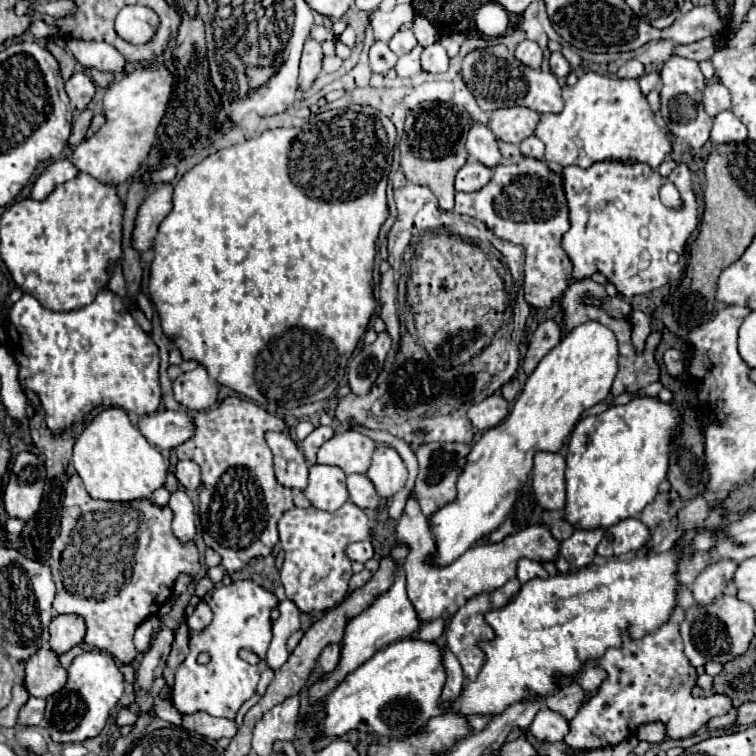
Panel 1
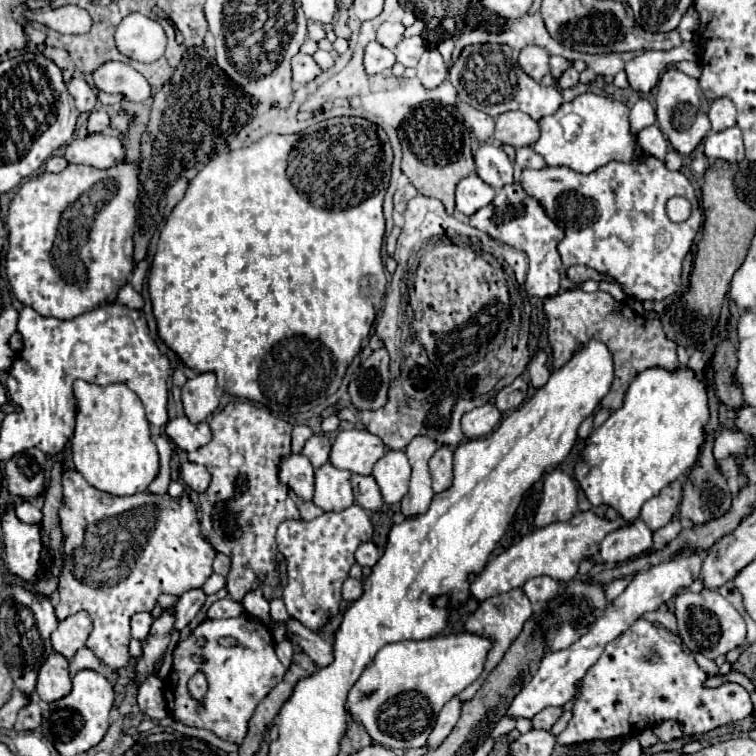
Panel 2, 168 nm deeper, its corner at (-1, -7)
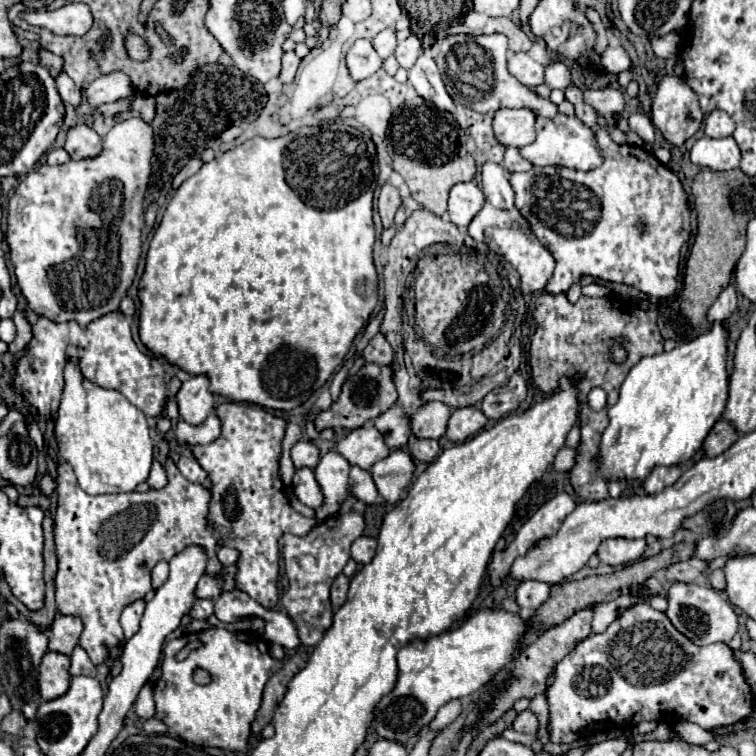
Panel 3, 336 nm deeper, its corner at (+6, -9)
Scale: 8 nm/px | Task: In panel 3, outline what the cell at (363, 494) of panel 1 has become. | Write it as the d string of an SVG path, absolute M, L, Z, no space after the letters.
M354 466L350 470L350 492L366 504L374 504L378 498L378 492L376 492L376 486L374 486L370 472L362 470L358 466Z

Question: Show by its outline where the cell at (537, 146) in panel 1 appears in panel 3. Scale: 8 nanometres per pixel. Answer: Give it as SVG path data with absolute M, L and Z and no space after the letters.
M508 148L504 156L504 168L508 172L526 172L532 168L532 164L520 156L518 148Z

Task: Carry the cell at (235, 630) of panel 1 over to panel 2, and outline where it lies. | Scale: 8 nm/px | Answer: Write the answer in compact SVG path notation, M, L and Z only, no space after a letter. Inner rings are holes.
M247 614L239 618L227 618L227 620L205 620L191 632L187 640L179 642L173 650L173 670L165 680L167 710L173 718L181 720L183 724L205 728L215 736L239 746L247 734L247 724L255 712L255 706L269 694L273 686L277 686L283 680L283 674L285 674L285 666L275 656L275 640L267 626L255 622ZM197 636L205 638L205 646L195 644ZM221 636L233 636L237 644L229 648L219 646L217 640ZM193 654L199 654L205 660L193 662L191 660ZM197 670L203 670L209 682L209 690L201 702L203 706L195 702L195 698L189 694L187 688L189 678Z

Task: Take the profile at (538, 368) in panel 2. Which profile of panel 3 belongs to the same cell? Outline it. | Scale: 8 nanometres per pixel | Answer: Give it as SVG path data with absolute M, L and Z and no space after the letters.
M516 372L506 386L500 386L500 388L494 388L492 392L488 392L488 396L484 396L480 408L490 420L500 420L506 414L514 412L524 400L526 400L526 382Z

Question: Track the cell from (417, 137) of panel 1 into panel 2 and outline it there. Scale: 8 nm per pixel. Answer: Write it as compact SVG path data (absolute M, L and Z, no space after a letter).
M433 100L423 102L403 118L397 134L403 148L403 172L411 184L423 196L441 200L447 214L453 214L457 184L475 172L471 134L463 124L461 112L455 106L443 106Z

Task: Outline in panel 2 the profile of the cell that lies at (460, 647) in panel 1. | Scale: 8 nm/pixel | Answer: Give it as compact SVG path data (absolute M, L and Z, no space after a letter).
M515 588L515 590L509 590L509 592L505 592L505 594L499 594L499 596L493 596L493 598L487 598L487 600L483 600L481 602L481 606L477 608L477 612L475 614L471 614L469 618L467 618L467 622L465 622L465 630L467 632L473 632L473 634L483 634L483 636L487 636L487 638L493 638L493 648L489 650L489 656L487 656L487 666L485 666L485 670L483 670L483 674L481 674L481 678L477 680L477 682L473 682L471 686L467 686L467 690L463 690L461 694L459 694L459 698L461 698L461 702L467 702L467 700L471 700L473 698L473 694L479 690L479 686L481 686L481 682L483 682L483 678L499 664L499 660L503 658L503 654L507 652L507 648L511 646L511 642L519 636L519 632L523 630L523 624L531 618L531 614L533 614L533 608L531 608L531 602L529 602L529 598L525 596L525 592L521 590L521 588Z

